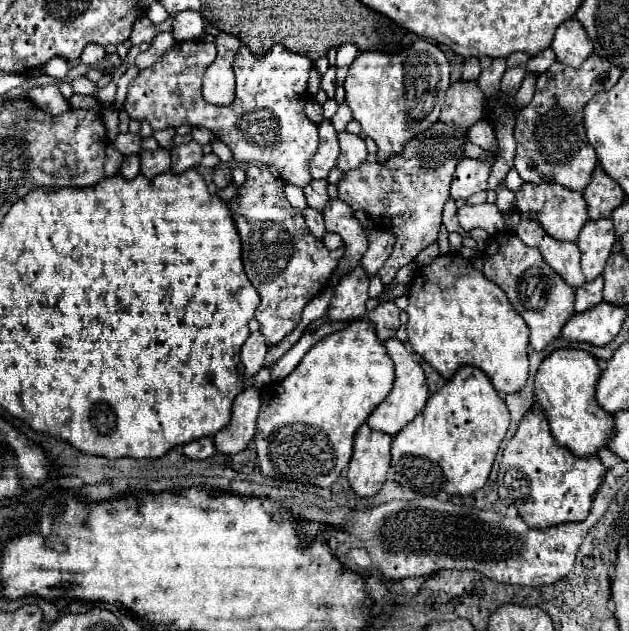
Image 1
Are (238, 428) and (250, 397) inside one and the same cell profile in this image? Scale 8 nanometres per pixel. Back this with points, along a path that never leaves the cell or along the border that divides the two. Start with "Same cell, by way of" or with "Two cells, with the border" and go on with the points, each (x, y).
Same cell, by way of (248, 413)

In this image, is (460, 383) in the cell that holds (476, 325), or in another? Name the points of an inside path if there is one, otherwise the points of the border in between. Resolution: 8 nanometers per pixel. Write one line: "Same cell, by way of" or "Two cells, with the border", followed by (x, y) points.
Two cells, with the border (446, 381), (449, 381), (455, 375), (455, 372), (463, 366), (479, 367), (479, 370), (487, 374), (495, 390), (503, 396)

